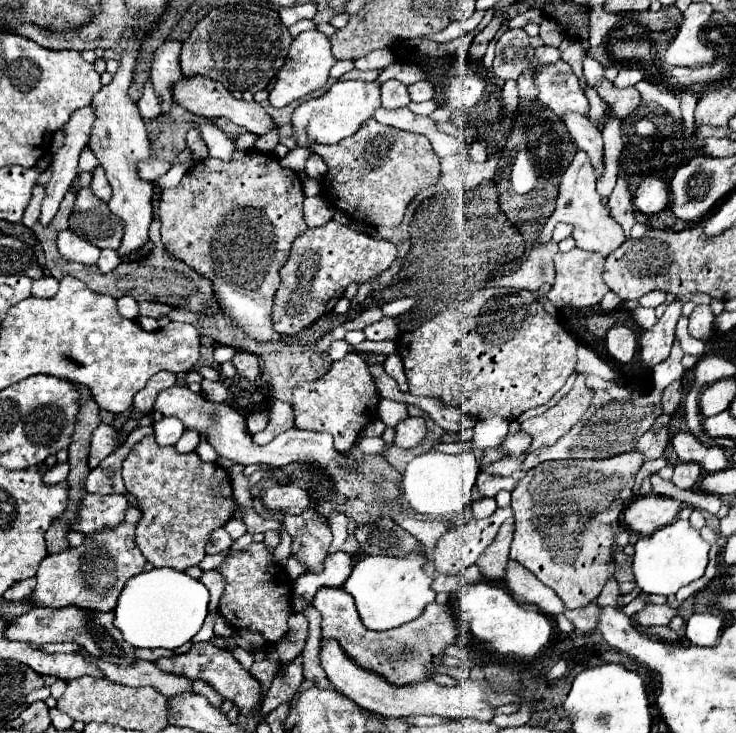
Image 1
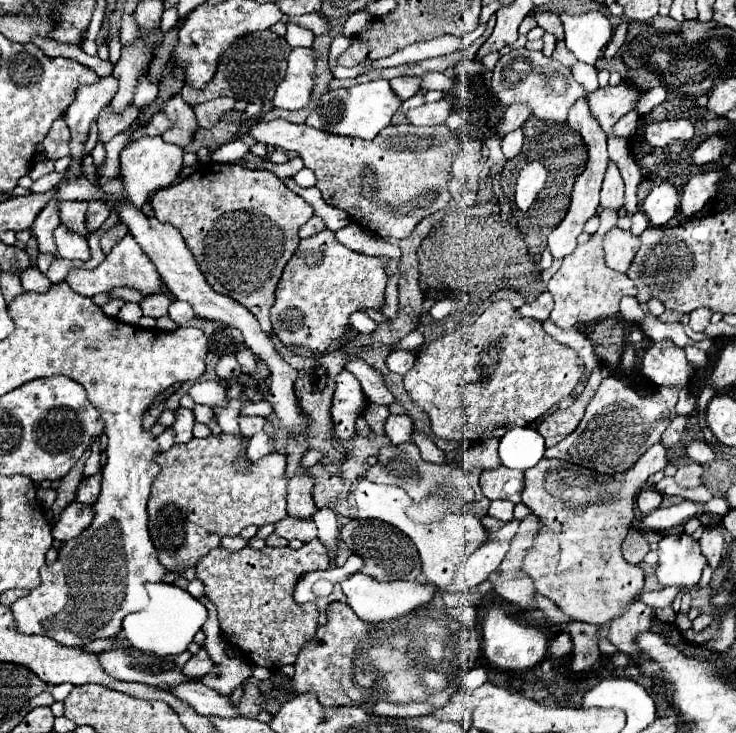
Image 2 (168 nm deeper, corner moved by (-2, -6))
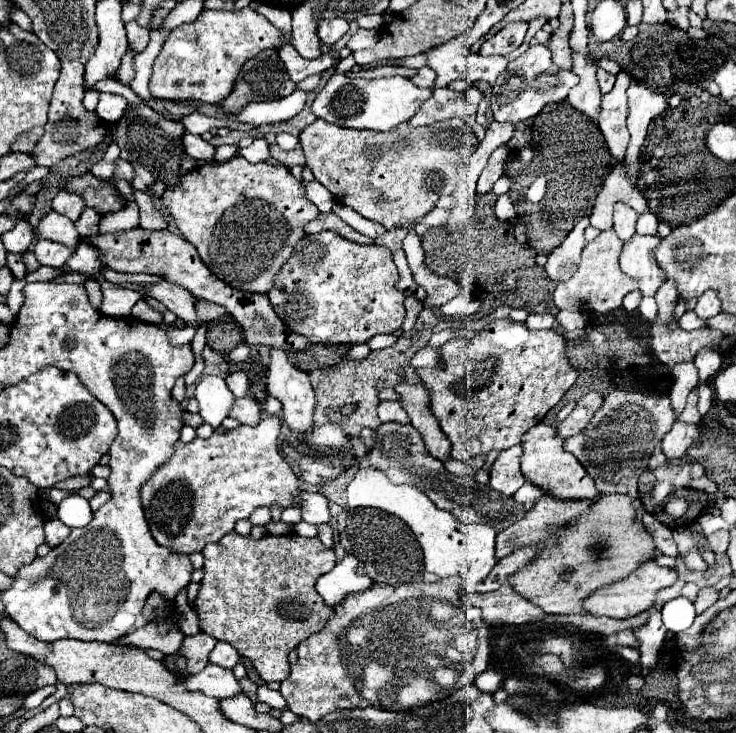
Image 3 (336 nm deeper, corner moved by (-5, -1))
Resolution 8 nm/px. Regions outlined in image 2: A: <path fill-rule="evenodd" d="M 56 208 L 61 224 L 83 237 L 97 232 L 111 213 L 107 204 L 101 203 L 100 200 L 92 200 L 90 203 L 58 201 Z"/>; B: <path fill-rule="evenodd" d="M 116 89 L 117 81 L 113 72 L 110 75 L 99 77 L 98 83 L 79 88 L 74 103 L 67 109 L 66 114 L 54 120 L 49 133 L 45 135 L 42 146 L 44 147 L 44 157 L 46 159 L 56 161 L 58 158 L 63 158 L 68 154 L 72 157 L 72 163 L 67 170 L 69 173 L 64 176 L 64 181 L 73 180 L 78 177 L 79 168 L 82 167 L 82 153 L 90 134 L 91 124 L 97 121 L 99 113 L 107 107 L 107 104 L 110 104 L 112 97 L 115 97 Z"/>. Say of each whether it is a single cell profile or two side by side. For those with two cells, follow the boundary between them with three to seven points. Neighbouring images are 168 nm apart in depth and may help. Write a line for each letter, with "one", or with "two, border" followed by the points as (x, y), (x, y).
A: two, border (88, 203), (84, 216), (85, 229), (88, 233)
B: two, border (64, 115), (70, 131), (70, 153)

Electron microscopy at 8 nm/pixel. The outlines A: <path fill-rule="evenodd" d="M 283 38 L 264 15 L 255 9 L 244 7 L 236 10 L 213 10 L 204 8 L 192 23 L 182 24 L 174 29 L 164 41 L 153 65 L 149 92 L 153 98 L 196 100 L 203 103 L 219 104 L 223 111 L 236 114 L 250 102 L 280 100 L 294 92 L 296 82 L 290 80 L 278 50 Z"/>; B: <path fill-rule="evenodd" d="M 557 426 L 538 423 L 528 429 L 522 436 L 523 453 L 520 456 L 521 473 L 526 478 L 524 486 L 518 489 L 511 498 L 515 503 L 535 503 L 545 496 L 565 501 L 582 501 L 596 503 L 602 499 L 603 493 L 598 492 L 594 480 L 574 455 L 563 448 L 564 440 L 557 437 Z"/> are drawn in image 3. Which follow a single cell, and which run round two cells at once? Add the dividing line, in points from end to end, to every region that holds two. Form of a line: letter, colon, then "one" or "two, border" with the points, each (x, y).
A: two, border (277, 50), (268, 47), (249, 57), (240, 66), (233, 86), (218, 103)
B: two, border (526, 482), (532, 482), (547, 495)

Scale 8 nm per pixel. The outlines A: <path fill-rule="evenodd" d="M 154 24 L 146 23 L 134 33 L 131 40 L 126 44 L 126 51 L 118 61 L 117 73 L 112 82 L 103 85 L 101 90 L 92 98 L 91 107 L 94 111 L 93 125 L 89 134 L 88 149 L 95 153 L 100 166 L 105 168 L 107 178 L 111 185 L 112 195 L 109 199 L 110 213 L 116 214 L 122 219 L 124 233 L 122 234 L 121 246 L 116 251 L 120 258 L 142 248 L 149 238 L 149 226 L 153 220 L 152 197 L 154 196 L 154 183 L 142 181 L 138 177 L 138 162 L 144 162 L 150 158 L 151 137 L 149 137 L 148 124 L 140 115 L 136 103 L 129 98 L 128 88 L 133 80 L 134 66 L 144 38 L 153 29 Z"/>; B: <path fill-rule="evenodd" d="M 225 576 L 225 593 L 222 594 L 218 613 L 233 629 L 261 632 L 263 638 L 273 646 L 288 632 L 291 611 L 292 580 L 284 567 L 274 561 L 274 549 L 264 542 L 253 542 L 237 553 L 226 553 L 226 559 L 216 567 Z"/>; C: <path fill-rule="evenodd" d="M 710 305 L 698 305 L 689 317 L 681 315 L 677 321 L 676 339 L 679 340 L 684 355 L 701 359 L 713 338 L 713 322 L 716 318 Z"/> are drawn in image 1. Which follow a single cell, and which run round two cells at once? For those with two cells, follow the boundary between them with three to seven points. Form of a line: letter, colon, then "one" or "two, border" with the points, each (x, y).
A: one
B: one
C: two, border (688, 317), (688, 333), (707, 344)

